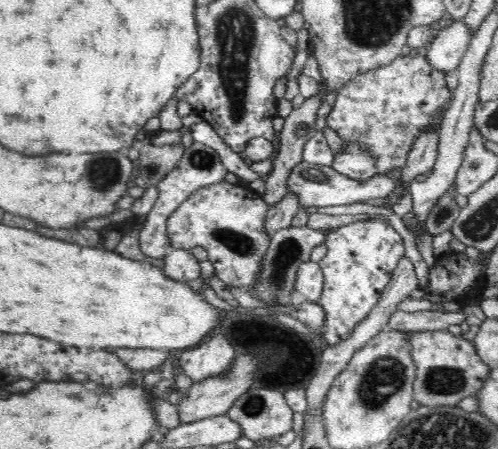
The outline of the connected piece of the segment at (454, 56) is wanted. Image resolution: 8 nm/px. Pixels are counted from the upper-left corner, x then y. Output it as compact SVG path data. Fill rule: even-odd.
M453 21L437 34L435 40L431 40L431 46L423 57L435 69L452 75L461 64L472 37L465 21Z

